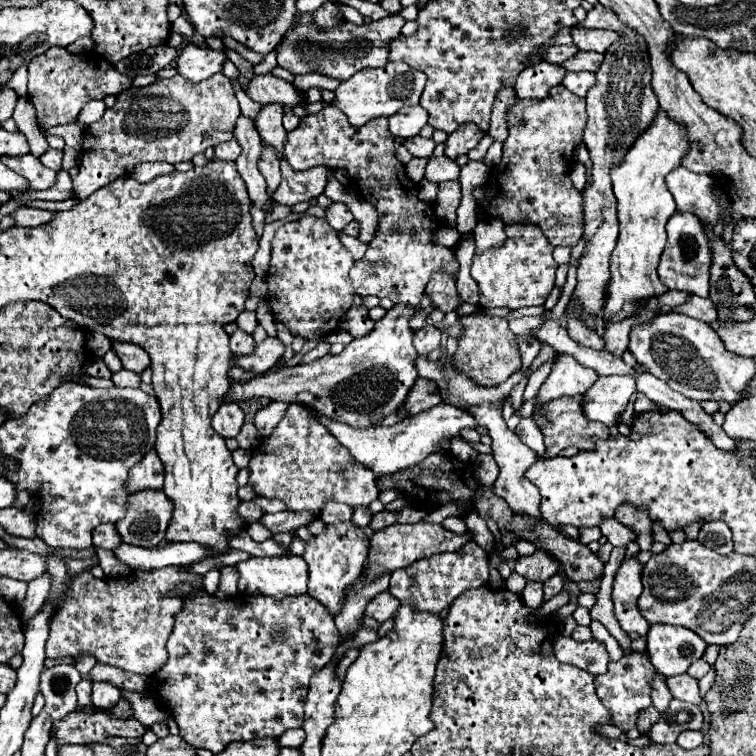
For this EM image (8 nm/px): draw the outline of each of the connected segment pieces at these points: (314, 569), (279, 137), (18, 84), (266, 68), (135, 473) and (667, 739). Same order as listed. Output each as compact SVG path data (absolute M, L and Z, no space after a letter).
M340 522L330 524L326 532L314 536L310 542L306 542L306 550L302 556L308 564L308 594L316 598L328 612L340 612L340 604L344 604L344 592L356 582L356 578L362 574L364 562L368 552L368 536L356 528L352 522Z
M266 104L258 112L254 122L256 122L256 128L260 132L262 142L266 146L274 148L276 156L282 160L284 158L284 140L286 140L286 130L282 126L282 106Z
M22 64L20 70L18 70L18 72L10 78L10 82L8 82L8 86L18 92L18 96L26 96L26 72L28 72L26 66L28 66L28 64Z
M272 51L264 57L264 60L253 67L254 74L263 75L270 73L277 66L276 52Z
M150 450L132 470L126 480L126 492L134 494L138 490L162 490L164 486L164 466L156 456L156 450Z
M674 698L666 714L662 714L662 718L648 732L648 738L654 744L670 744L670 742L676 742L680 732L700 730L702 724L704 724L704 714L700 706Z

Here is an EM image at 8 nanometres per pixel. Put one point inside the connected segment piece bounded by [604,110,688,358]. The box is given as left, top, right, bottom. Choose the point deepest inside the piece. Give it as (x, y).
(645, 204)

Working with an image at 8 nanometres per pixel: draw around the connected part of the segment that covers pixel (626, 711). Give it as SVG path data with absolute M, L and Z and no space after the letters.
M630 652L622 656L618 662L610 662L606 674L600 674L594 678L600 702L610 710L612 724L618 726L622 732L628 732L630 728L634 728L638 714L652 704L650 700L652 676L658 676L658 674L656 674L656 668L652 668L652 662L648 660L648 652Z

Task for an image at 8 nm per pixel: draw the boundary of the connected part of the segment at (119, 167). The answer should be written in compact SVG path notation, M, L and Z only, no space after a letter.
M222 72L198 84L176 74L174 78L158 80L144 88L124 90L116 96L116 106L106 108L104 116L84 130L80 170L72 180L74 196L84 200L112 180L130 174L140 162L164 160L178 164L192 160L208 146L232 140L238 116L240 106L234 96L234 86Z

